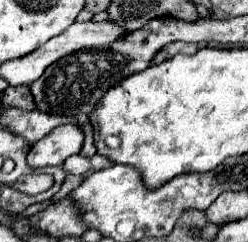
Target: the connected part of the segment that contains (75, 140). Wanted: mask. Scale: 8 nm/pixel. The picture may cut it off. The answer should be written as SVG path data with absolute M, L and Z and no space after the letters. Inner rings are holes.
M66 124L54 128L48 136L32 144L28 152L28 166L30 168L42 168L42 166L58 166L68 156L74 156L80 152L84 142L84 134L78 126Z

